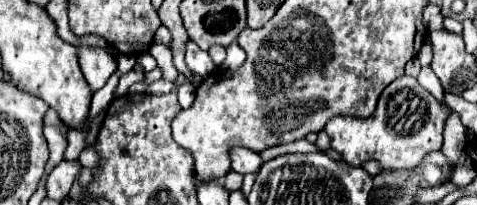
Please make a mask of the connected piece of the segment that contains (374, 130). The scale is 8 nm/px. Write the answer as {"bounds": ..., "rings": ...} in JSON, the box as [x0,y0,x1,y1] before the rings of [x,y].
{"bounds":[325,76,449,170],"rings":[[[401,76],[383,90],[373,116],[337,116],[327,122],[325,132],[331,138],[331,148],[339,152],[347,164],[361,166],[367,160],[377,160],[381,170],[401,170],[417,166],[429,152],[441,148],[443,126],[449,112],[449,108],[443,108],[425,88],[419,86],[417,78]]]}

